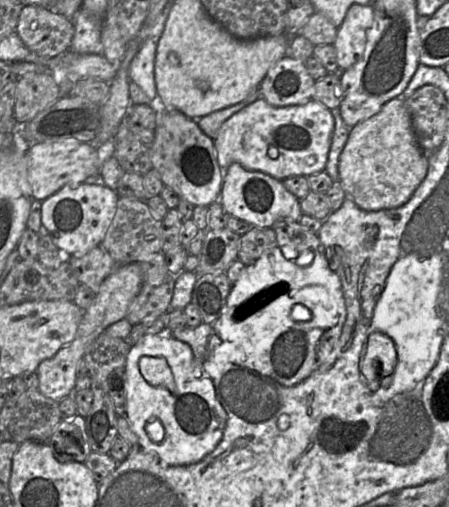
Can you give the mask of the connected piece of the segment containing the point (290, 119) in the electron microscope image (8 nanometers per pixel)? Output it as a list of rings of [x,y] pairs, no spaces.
[[[260,96],[229,117],[219,128],[213,140],[217,162],[224,171],[232,163],[239,163],[247,170],[263,172],[281,181],[290,176],[317,174],[326,167],[334,124],[331,110],[314,99],[303,105],[276,107]]]

